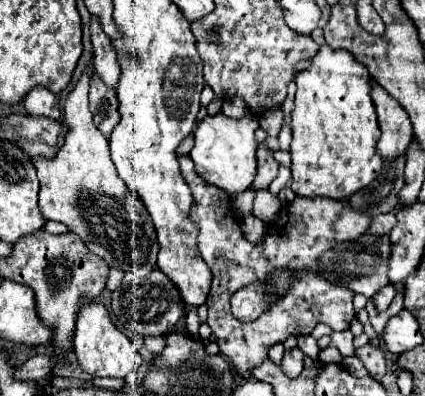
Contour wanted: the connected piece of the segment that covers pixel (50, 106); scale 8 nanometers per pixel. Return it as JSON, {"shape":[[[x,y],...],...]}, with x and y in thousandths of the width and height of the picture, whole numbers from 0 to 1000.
{"shape":[[[78,220],[64,235],[59,275],[64,275],[68,290],[87,290],[87,295],[120,295],[120,301],[139,301],[144,295],[129,240],[106,220]]]}

